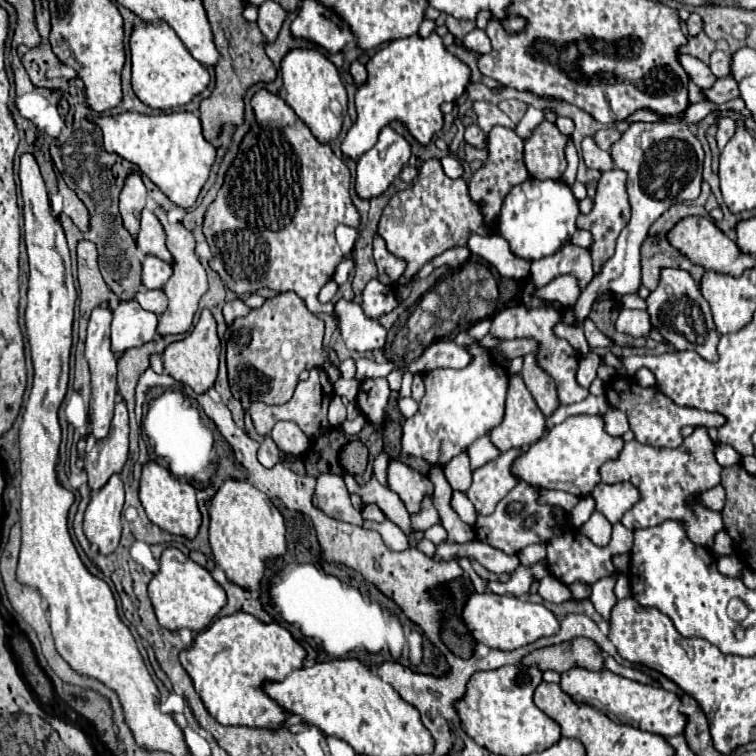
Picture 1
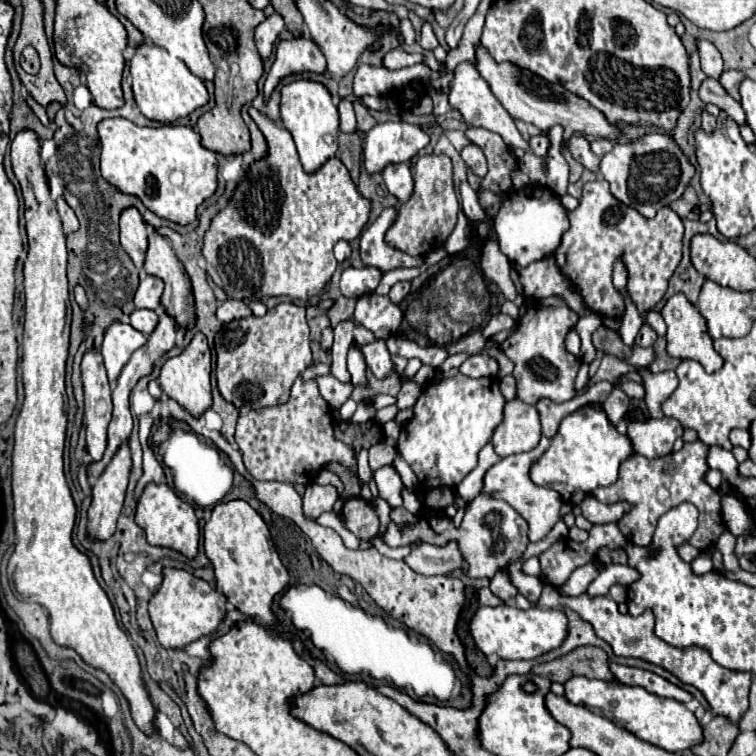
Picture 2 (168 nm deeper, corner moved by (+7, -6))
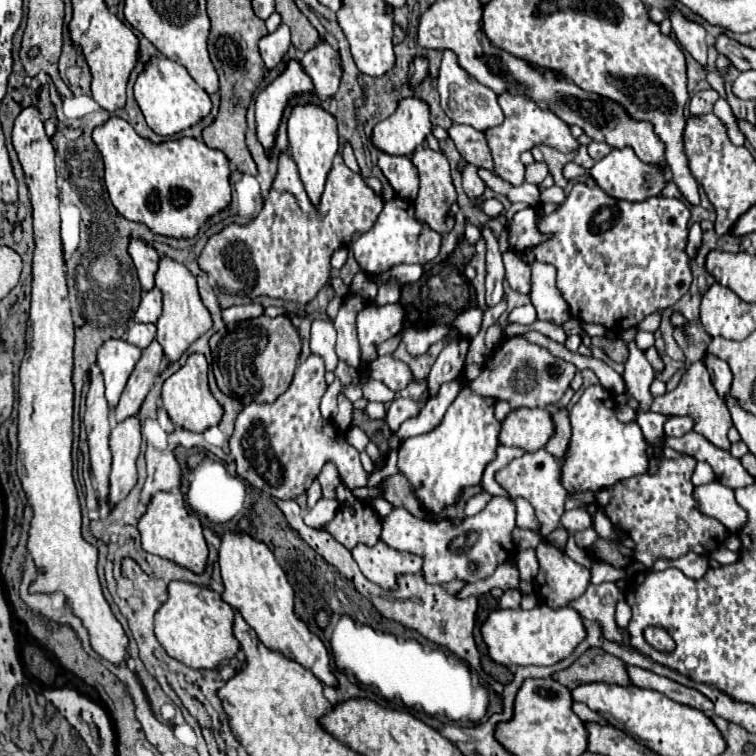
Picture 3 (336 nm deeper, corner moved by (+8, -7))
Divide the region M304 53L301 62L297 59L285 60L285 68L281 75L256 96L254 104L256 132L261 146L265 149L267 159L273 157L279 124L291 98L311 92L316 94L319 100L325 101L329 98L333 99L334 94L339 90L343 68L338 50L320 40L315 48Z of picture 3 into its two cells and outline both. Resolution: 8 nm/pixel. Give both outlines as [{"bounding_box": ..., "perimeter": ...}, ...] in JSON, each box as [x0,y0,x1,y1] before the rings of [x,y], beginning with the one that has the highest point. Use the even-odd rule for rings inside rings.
[{"bounding_box":[300,40,343,101],"perimeter":[[[320,40],[315,48],[304,53],[300,63],[303,72],[311,78],[312,93],[321,101],[333,99],[334,94],[339,90],[343,74],[338,50]]]},{"bounding_box":[256,59,312,159],"perimeter":[[[288,59],[281,75],[256,96],[256,132],[267,159],[273,157],[275,138],[289,101],[294,96],[312,93],[312,90],[311,78],[303,72],[301,63],[297,59]]]}]

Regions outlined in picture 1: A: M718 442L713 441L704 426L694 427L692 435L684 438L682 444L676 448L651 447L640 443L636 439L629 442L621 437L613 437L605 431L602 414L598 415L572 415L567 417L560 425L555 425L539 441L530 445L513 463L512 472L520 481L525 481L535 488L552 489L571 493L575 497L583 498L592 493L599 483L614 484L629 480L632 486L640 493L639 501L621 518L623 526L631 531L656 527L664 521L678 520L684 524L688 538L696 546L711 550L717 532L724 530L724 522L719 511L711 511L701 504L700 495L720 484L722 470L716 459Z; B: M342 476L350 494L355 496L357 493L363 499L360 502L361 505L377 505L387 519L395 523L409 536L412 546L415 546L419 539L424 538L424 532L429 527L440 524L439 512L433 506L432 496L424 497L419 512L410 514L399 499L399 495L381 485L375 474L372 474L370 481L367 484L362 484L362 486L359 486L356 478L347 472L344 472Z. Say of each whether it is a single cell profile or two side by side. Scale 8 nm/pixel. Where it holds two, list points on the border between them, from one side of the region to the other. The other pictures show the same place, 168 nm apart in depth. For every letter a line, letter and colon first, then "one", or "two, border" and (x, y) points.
A: two, border (626, 442), (618, 456), (608, 460), (600, 468), (600, 482)
B: two, border (410, 514), (409, 528), (413, 532), (423, 532)

